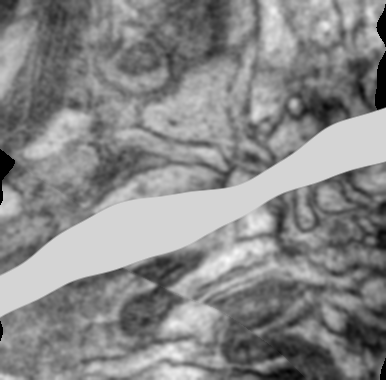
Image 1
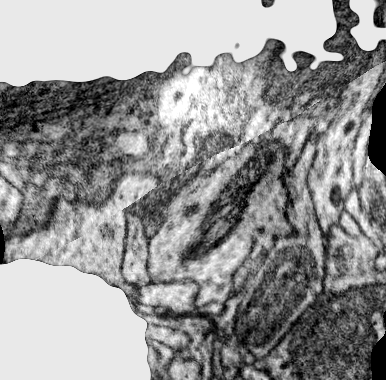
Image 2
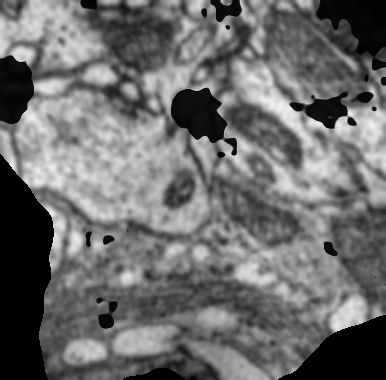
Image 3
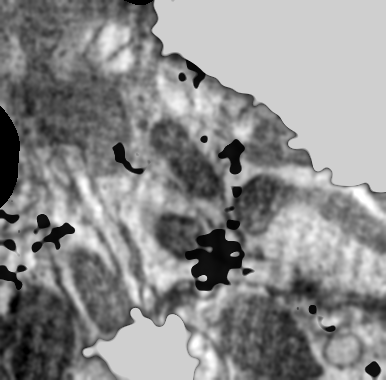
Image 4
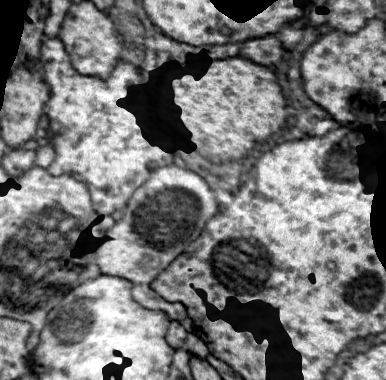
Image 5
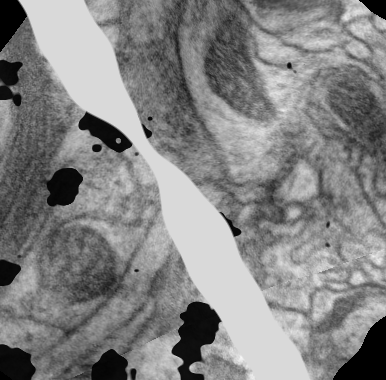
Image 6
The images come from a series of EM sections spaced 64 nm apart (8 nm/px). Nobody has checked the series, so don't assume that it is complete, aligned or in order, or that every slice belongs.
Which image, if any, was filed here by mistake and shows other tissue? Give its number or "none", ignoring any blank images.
5

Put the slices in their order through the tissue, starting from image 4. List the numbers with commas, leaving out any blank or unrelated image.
4, 3, 2, 1, 6

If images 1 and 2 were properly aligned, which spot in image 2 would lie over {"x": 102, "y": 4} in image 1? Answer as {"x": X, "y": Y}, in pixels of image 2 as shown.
{"x": 15, "y": 134}

